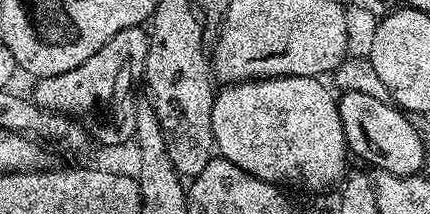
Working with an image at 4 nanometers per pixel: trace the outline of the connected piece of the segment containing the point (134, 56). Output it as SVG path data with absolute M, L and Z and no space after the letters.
M141 26L129 27L120 32L107 47L100 49L82 67L47 79L37 80L33 85L32 101L46 111L73 117L85 121L89 115L99 115L102 120L98 128L93 129L95 140L104 146L120 146L129 144L135 138L136 115L126 112L126 102L130 99L130 91L122 84L122 79L139 78L146 58L150 55L151 36L142 32Z

